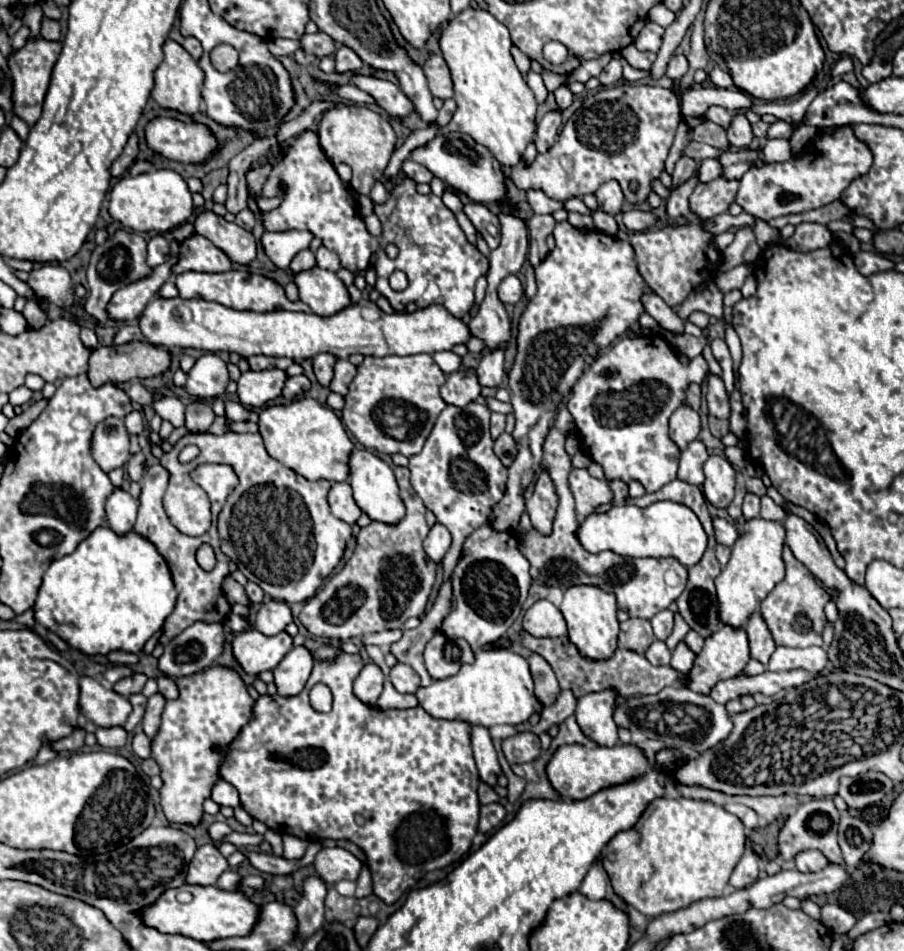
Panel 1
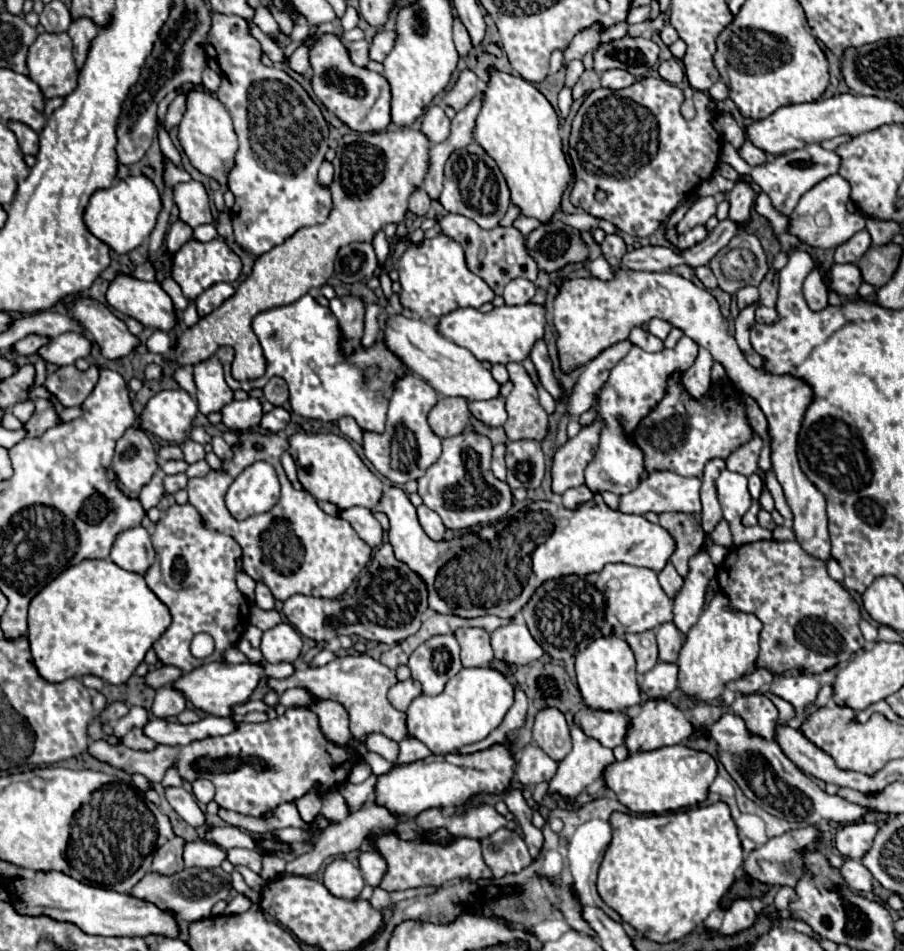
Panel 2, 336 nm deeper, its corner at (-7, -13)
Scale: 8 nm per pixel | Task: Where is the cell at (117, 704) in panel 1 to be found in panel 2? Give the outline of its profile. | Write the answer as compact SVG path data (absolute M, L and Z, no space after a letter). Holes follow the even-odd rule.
M133 728L131 732L127 732L121 738L121 744L131 750L153 750L153 746L155 746L155 742L149 736L145 736L145 732L141 728Z

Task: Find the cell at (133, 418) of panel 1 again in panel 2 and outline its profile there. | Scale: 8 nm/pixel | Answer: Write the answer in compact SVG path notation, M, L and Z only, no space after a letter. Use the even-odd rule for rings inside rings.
M167 444L167 446L161 446L157 456L161 460L173 460L173 458L183 458L183 452L179 448L179 444Z

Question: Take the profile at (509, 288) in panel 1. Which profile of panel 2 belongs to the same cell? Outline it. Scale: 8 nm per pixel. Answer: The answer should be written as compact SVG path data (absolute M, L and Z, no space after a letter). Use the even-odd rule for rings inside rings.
M515 278L505 286L503 298L507 306L521 306L521 304L529 304L531 298L535 296L535 286L533 282L525 280L525 278Z

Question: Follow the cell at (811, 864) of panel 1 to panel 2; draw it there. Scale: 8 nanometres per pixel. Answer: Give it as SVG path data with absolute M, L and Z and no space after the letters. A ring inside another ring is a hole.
M843 860L843 866L839 868L841 876L845 878L845 882L849 884L849 888L857 890L857 892L863 892L863 894L869 894L871 892L871 874L869 870L865 870L865 866L859 862L859 860Z

